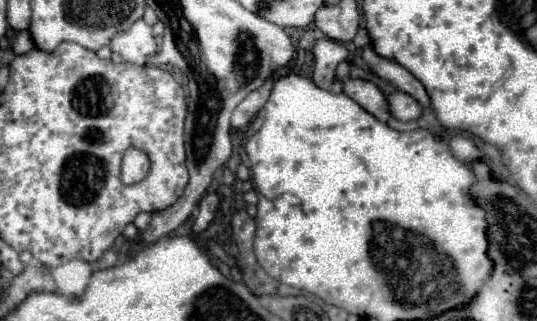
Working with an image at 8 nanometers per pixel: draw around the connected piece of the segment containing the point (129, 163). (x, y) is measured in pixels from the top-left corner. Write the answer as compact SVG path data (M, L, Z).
M128 148L122 158L122 172L120 180L124 184L136 184L144 180L144 176L150 172L150 158L146 152L138 148Z

